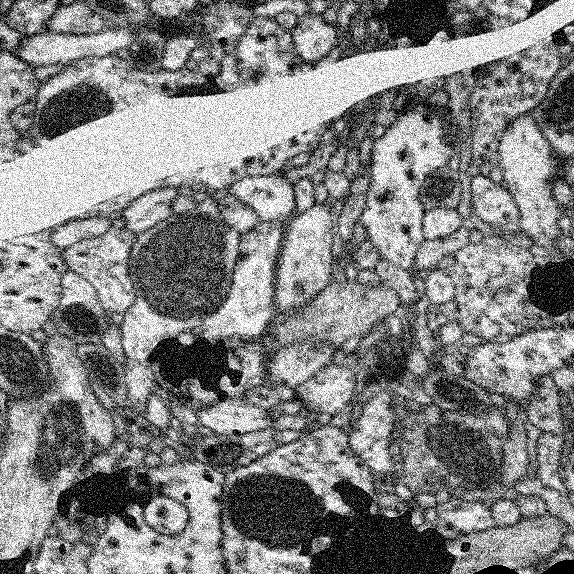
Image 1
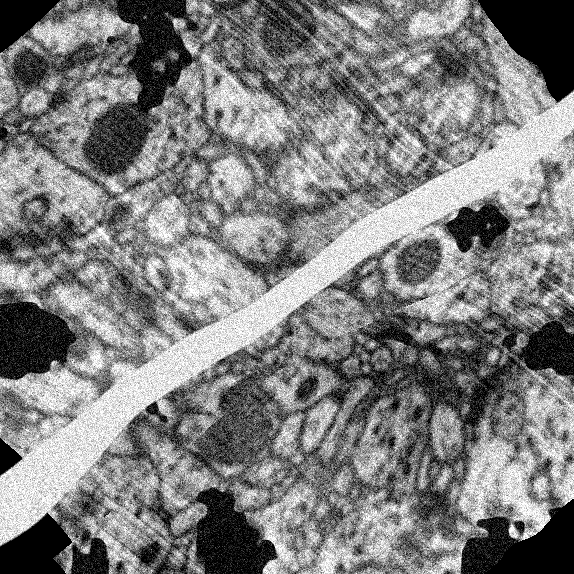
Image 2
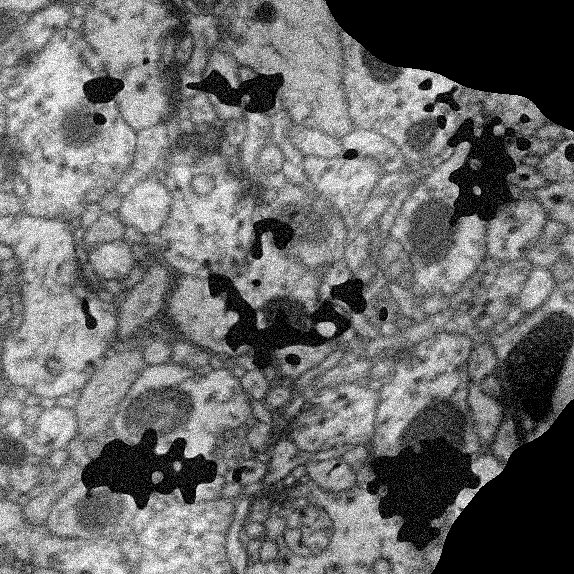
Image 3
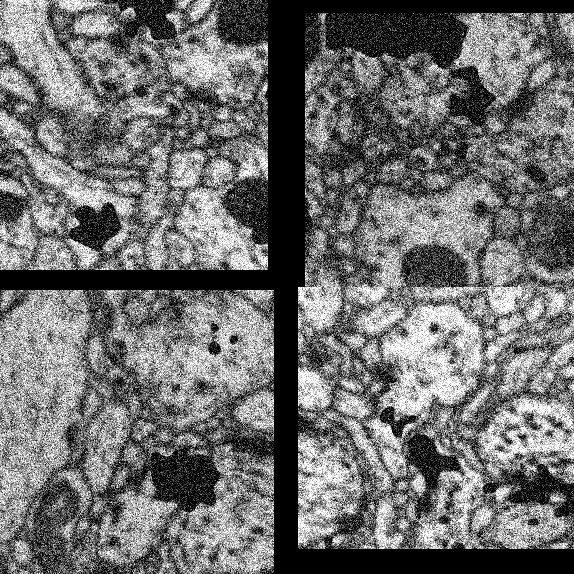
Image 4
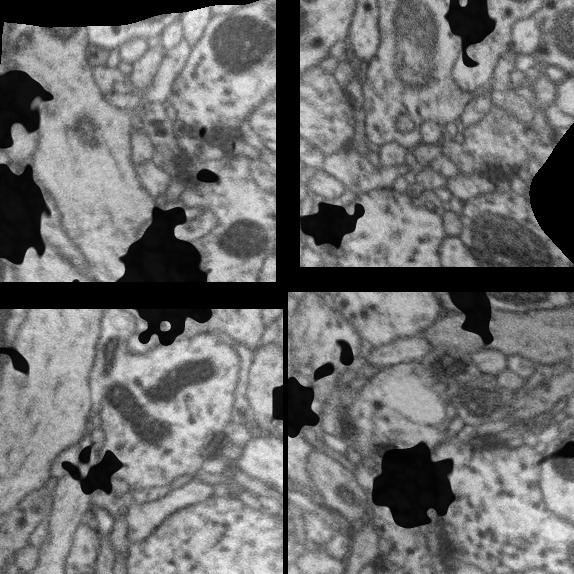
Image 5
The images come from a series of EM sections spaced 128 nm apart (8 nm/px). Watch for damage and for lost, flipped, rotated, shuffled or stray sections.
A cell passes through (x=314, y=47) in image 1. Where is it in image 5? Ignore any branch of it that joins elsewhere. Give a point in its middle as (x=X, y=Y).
(x=363, y=36)

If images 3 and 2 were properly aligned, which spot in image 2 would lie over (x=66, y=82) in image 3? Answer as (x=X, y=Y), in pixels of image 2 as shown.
(x=81, y=128)

